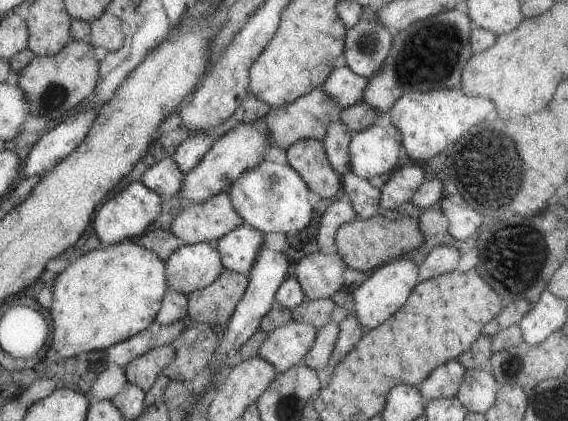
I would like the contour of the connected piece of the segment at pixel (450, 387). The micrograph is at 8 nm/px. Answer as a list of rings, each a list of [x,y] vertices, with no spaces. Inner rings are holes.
[[[457,359],[444,362],[416,385],[417,390],[422,394],[424,402],[436,398],[455,397],[465,371]]]

